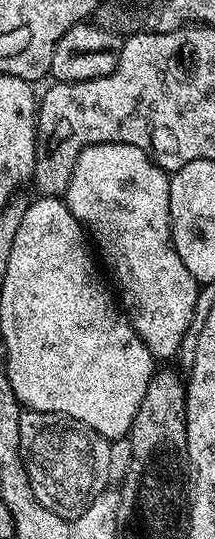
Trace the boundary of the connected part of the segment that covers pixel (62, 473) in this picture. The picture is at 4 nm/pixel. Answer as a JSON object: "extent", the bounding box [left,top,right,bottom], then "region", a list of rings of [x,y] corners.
{"extent":[19,409,110,521],"region":[[[25,409],[19,417],[19,449],[27,477],[31,477],[31,489],[51,513],[70,521],[110,486],[109,444],[110,440],[95,433],[95,429],[66,415]]]}

